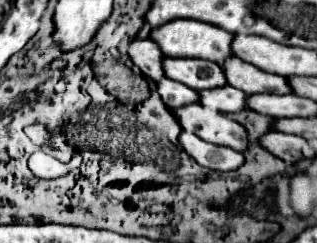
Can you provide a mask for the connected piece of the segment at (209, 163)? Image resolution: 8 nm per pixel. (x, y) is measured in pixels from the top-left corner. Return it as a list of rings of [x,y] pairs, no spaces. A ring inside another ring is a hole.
[[[182,132],[180,136],[180,144],[182,148],[202,166],[210,168],[210,170],[238,170],[244,164],[244,154],[234,152],[232,148],[226,146],[216,146],[210,142],[204,142],[202,138]]]

